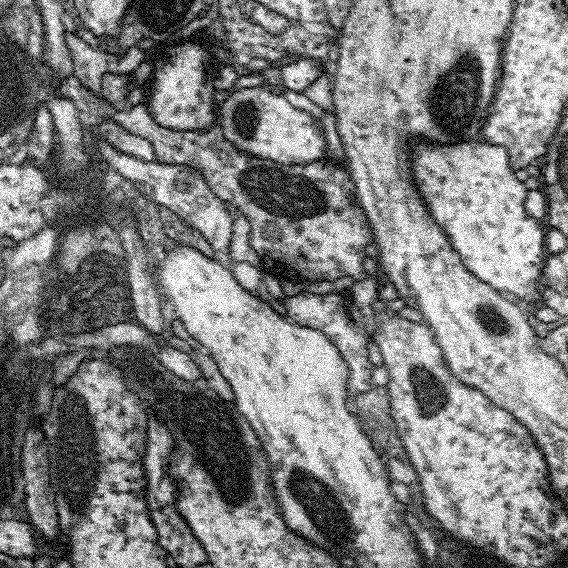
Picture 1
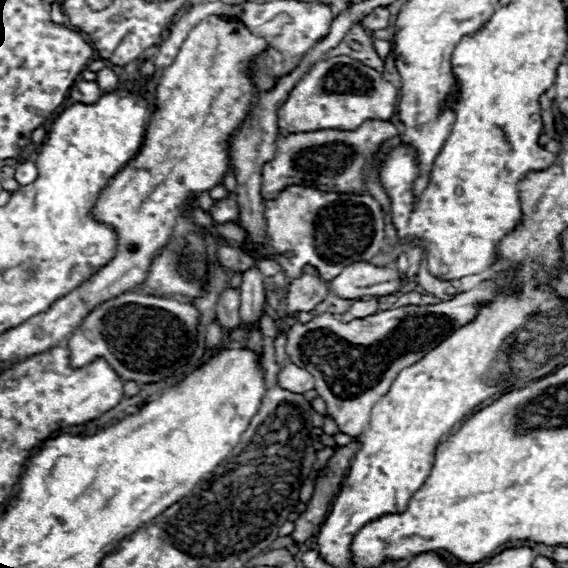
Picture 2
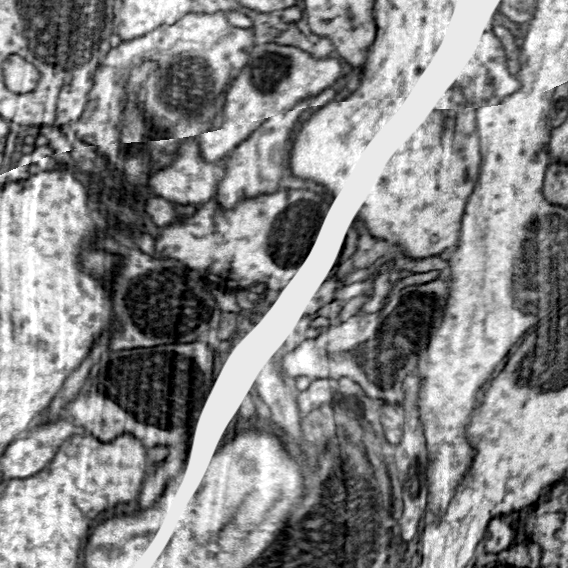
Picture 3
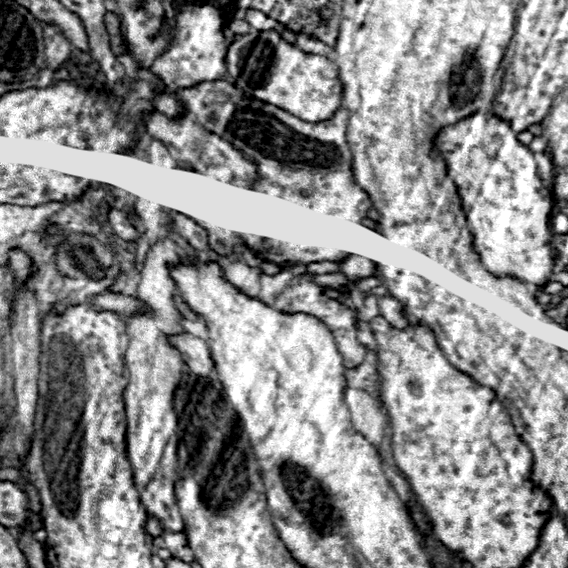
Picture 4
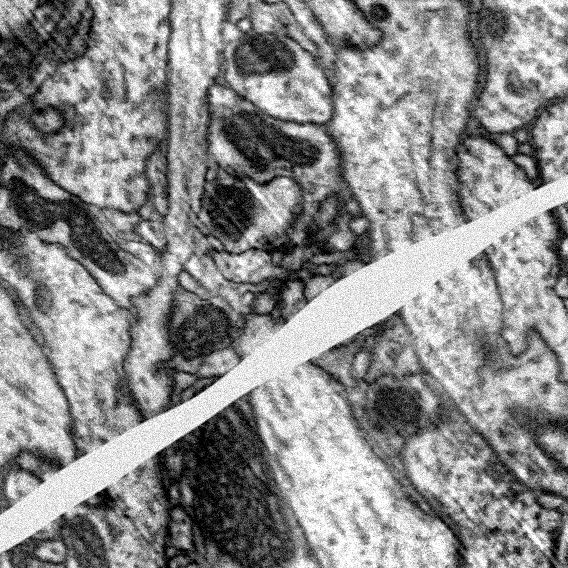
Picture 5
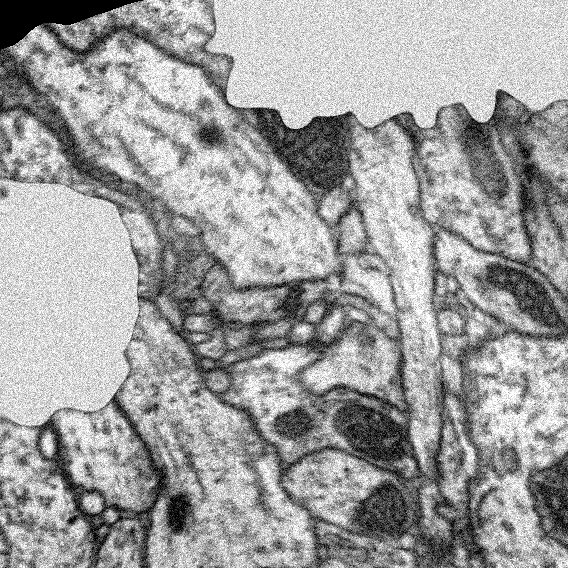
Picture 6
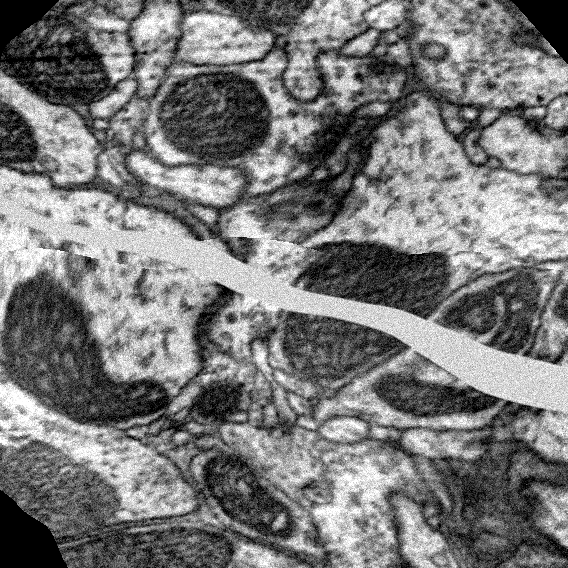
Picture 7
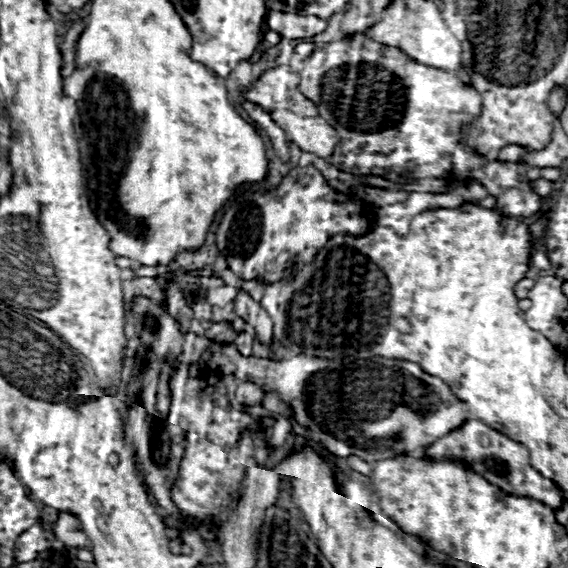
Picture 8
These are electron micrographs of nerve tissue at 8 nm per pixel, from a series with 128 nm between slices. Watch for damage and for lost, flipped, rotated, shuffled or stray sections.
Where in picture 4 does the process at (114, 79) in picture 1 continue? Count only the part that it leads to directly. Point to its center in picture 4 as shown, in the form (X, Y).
(115, 31)

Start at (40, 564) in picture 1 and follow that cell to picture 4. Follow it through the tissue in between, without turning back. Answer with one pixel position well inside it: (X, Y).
(35, 554)

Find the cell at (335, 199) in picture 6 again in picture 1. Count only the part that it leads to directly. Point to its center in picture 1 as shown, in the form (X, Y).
(185, 368)

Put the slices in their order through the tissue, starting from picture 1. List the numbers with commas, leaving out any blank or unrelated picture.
1, 4, 6, 5, 2, 3, 8, 7

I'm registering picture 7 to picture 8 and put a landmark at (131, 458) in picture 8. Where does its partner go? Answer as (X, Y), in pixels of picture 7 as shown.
(281, 561)

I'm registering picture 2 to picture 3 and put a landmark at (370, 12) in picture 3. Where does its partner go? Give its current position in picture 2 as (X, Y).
(442, 67)

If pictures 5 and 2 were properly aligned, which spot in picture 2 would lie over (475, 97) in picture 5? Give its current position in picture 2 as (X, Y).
(154, 41)

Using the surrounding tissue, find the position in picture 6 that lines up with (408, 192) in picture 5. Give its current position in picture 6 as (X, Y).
(176, 418)

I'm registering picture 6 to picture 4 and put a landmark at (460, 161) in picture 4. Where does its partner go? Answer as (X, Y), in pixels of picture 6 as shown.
(156, 467)

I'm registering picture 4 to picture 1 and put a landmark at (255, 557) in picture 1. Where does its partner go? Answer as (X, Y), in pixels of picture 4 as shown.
(234, 538)

